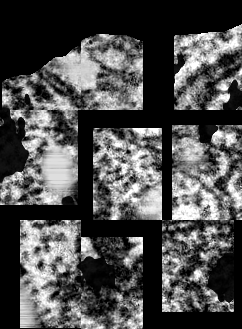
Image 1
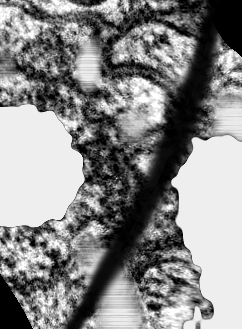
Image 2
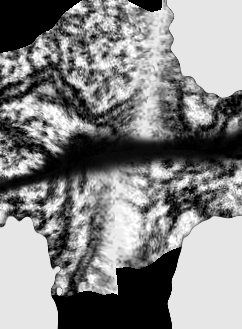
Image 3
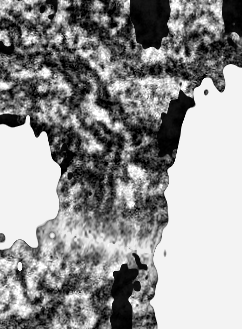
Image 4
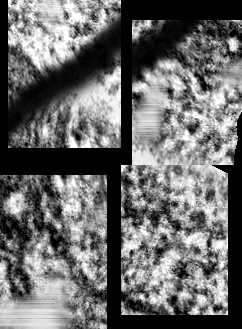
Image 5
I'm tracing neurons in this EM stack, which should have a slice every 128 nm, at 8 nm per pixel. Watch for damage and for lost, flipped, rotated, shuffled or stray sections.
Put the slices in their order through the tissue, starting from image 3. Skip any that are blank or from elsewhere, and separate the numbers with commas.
3, 1, 2, 4, 5

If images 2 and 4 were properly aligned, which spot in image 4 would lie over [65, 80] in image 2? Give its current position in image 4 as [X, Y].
[38, 302]

